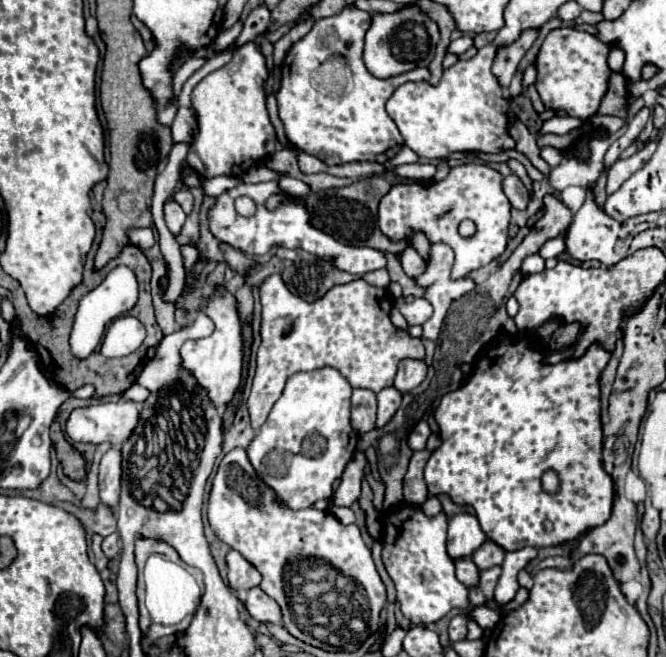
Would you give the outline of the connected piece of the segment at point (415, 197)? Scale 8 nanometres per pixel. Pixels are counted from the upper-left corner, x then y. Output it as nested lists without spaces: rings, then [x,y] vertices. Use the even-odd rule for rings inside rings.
[[[469,162],[451,168],[445,180],[433,182],[429,188],[419,182],[395,184],[379,202],[379,228],[391,242],[399,242],[399,238],[413,238],[417,232],[423,232],[431,244],[449,244],[455,252],[453,280],[459,280],[471,270],[477,270],[497,258],[507,246],[511,202],[503,192],[503,178],[503,174],[485,164]],[[465,218],[473,220],[477,226],[473,238],[461,238],[457,232],[457,226]]]

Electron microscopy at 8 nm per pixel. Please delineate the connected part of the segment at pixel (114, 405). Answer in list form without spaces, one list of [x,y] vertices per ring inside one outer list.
[[[119,400],[119,402],[103,402],[89,408],[73,410],[67,420],[65,432],[71,438],[71,442],[89,442],[89,444],[111,442],[113,446],[121,446],[135,432],[137,424],[139,424],[139,406],[135,402]]]

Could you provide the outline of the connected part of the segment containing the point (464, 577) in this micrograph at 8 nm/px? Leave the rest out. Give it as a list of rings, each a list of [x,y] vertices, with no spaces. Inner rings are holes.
[[[461,558],[455,562],[455,570],[457,570],[457,578],[459,582],[463,582],[465,586],[479,586],[479,570],[473,564],[471,558]]]

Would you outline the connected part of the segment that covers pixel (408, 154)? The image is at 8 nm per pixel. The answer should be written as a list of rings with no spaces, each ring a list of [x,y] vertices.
[[[403,146],[403,148],[385,164],[385,168],[393,168],[393,166],[397,166],[397,164],[413,164],[413,162],[419,162],[419,156],[417,156],[413,150],[409,150],[407,146]]]

